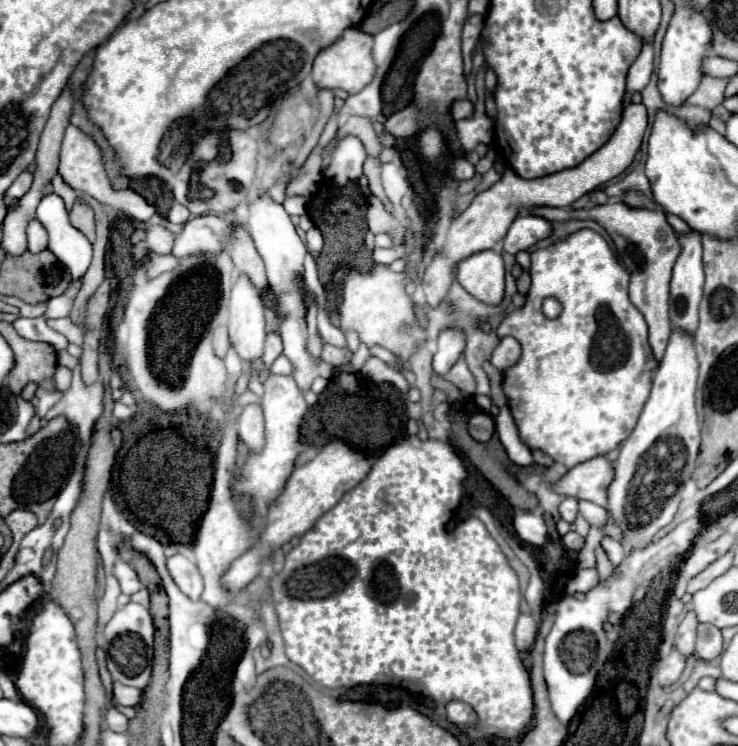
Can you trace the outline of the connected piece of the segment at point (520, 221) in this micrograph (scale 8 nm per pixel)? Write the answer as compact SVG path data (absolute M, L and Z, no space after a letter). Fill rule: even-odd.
M530 214L518 216L504 238L504 250L508 254L518 254L534 246L538 240L548 238L550 234L552 234L552 222L548 222L546 218L538 218Z

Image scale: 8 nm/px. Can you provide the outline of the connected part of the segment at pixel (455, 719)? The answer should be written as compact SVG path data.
M450 702L446 704L446 716L452 724L474 724L476 722L476 714L474 708L468 706L466 702Z

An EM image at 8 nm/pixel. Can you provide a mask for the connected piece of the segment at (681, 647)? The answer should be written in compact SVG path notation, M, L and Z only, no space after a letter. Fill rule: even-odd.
M686 612L686 618L682 620L676 636L674 636L674 648L682 654L682 656L692 656L694 654L694 640L696 640L696 628L698 628L698 620L694 612Z

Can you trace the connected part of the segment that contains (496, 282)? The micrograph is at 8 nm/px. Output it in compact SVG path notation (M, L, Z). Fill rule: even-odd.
M494 250L464 258L456 270L458 282L480 302L498 306L504 298L504 260Z

